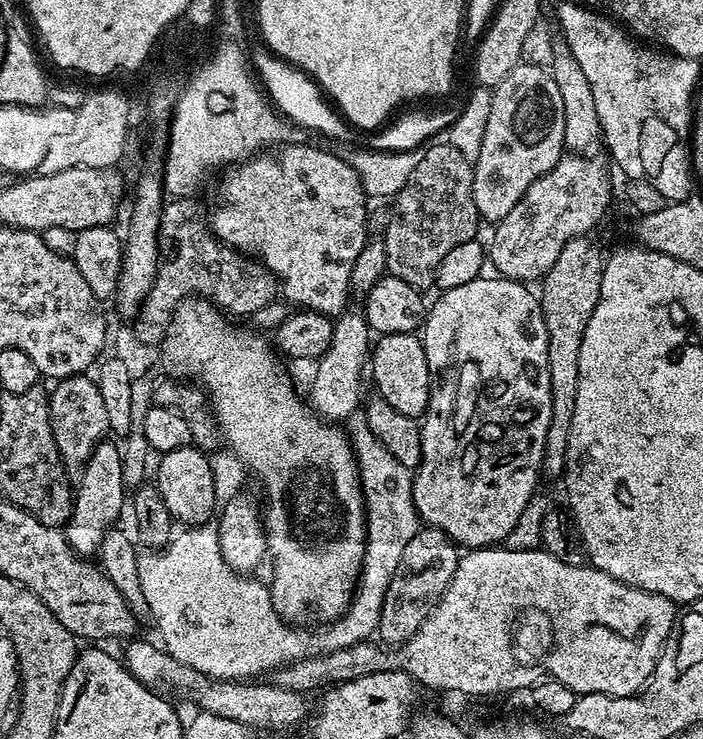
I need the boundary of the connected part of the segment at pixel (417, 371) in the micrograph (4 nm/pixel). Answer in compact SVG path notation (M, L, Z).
M407 332L406 334L381 335L375 341L370 352L370 372L380 387L379 399L390 402L398 414L423 417L428 410L428 403L432 397L434 374L428 369L426 350L423 339L419 335Z

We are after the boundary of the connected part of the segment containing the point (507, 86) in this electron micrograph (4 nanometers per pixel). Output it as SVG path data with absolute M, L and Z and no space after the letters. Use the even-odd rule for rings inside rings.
M517 64L502 82L492 89L490 118L486 118L486 134L478 158L474 162L474 202L485 221L499 222L514 210L518 198L539 176L545 176L560 161L564 146L564 115L562 94L558 94L558 82L554 82L551 71L538 64Z

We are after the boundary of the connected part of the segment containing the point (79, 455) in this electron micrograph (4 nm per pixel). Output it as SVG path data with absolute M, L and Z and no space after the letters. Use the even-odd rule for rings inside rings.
M89 375L68 376L53 387L49 391L48 412L55 445L65 467L79 469L91 459L93 448L108 434L111 409L102 399L97 381Z

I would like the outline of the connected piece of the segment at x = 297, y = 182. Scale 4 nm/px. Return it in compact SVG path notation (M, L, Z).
M291 144L281 147L277 156L261 155L245 163L241 172L223 173L220 192L224 195L224 204L217 206L210 227L221 245L229 244L232 247L229 249L241 253L257 252L264 259L263 267L282 285L282 296L284 292L285 298L296 304L292 306L335 318L349 307L350 288L344 284L344 264L336 260L336 228L332 228L332 224L360 224L360 220L368 224L370 200L360 185L359 174L345 157L343 160L324 148Z

